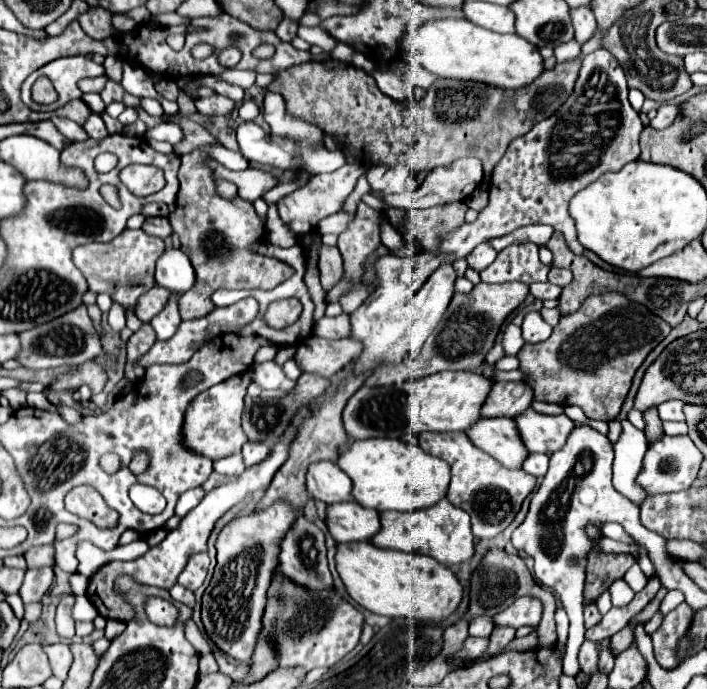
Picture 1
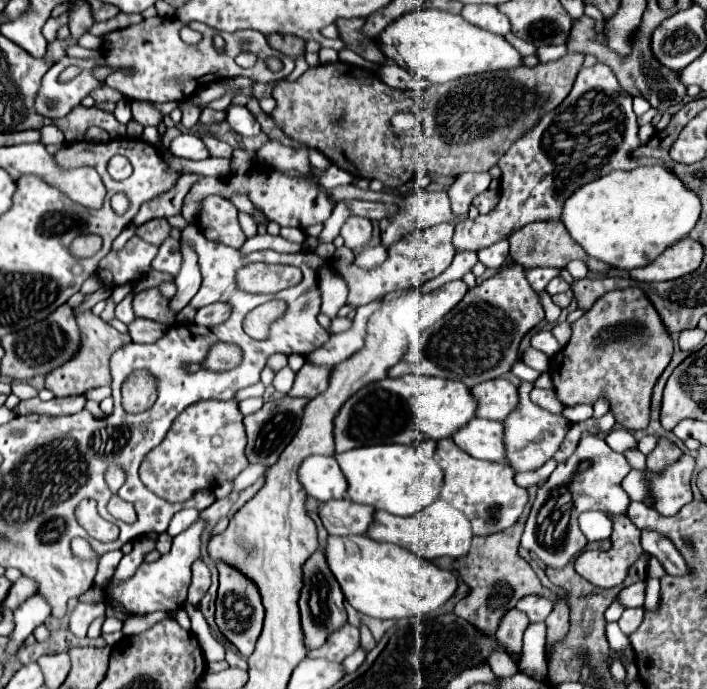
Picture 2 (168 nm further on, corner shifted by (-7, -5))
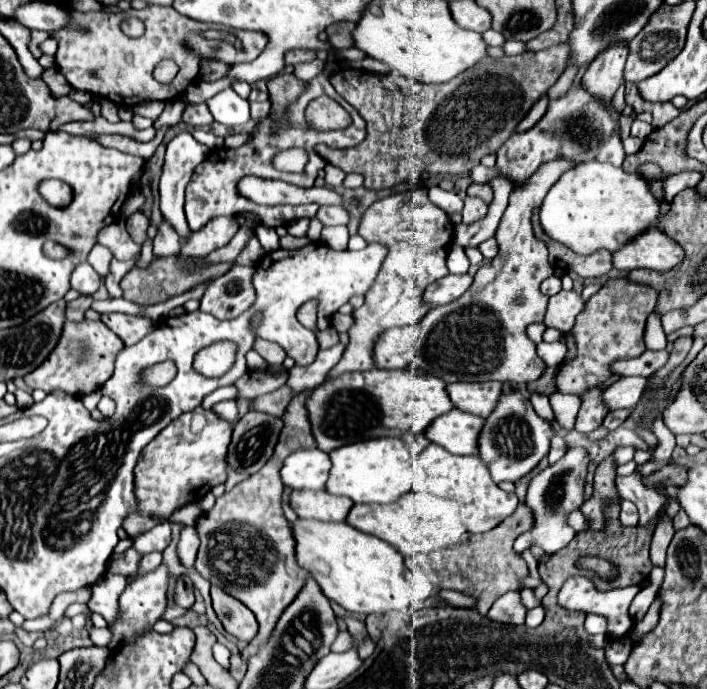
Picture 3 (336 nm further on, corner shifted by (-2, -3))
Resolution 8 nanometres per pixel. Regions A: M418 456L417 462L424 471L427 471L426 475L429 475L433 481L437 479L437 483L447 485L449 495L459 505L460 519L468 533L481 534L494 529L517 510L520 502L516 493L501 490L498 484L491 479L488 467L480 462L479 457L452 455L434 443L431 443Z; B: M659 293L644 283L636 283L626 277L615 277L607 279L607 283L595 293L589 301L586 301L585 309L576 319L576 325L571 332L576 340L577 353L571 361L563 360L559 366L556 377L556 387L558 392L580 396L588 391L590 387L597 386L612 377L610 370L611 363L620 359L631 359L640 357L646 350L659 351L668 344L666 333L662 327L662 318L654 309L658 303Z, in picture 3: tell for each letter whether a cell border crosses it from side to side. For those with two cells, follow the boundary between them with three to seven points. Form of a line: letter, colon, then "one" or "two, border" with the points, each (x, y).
A: one
B: two, border (653, 309), (647, 315), (643, 332), (643, 341), (646, 349)

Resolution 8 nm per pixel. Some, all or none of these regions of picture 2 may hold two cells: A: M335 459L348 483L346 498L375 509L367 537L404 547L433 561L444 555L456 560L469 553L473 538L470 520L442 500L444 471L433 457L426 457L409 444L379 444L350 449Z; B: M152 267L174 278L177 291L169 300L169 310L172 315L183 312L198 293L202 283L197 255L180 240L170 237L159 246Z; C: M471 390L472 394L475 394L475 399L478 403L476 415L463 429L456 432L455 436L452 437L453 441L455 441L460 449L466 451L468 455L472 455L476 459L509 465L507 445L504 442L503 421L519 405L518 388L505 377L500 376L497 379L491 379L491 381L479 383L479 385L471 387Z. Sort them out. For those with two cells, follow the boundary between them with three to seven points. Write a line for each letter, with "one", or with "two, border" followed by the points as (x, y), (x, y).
A: two, border (440, 490), (436, 500), (409, 516), (399, 516), (383, 509), (375, 510)
B: two, border (182, 244), (180, 246), (181, 266), (174, 278)
C: two, border (475, 416), (489, 419), (502, 422)

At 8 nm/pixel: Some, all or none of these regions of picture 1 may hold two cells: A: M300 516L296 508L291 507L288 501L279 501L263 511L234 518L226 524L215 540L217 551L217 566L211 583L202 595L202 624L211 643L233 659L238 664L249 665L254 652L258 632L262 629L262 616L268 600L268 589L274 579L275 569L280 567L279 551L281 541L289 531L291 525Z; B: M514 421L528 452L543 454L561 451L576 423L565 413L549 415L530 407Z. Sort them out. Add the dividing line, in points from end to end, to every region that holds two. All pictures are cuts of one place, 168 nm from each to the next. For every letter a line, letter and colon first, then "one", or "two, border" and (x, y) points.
A: one
B: one

